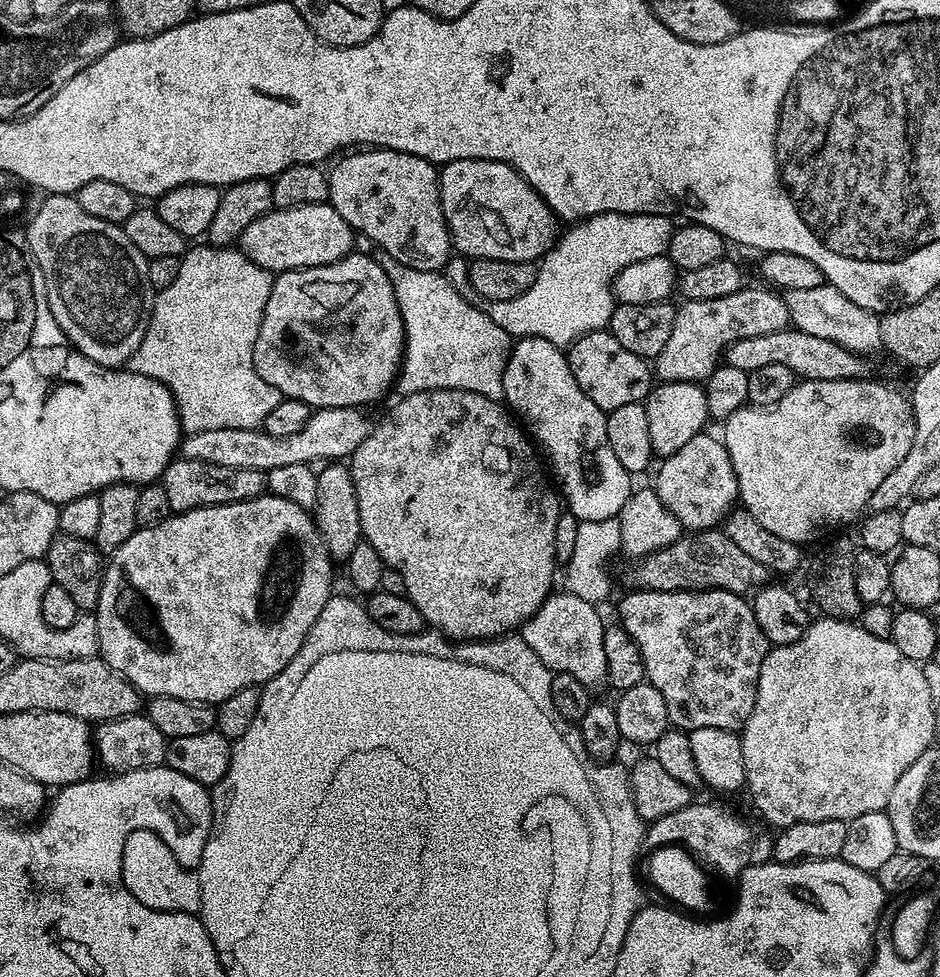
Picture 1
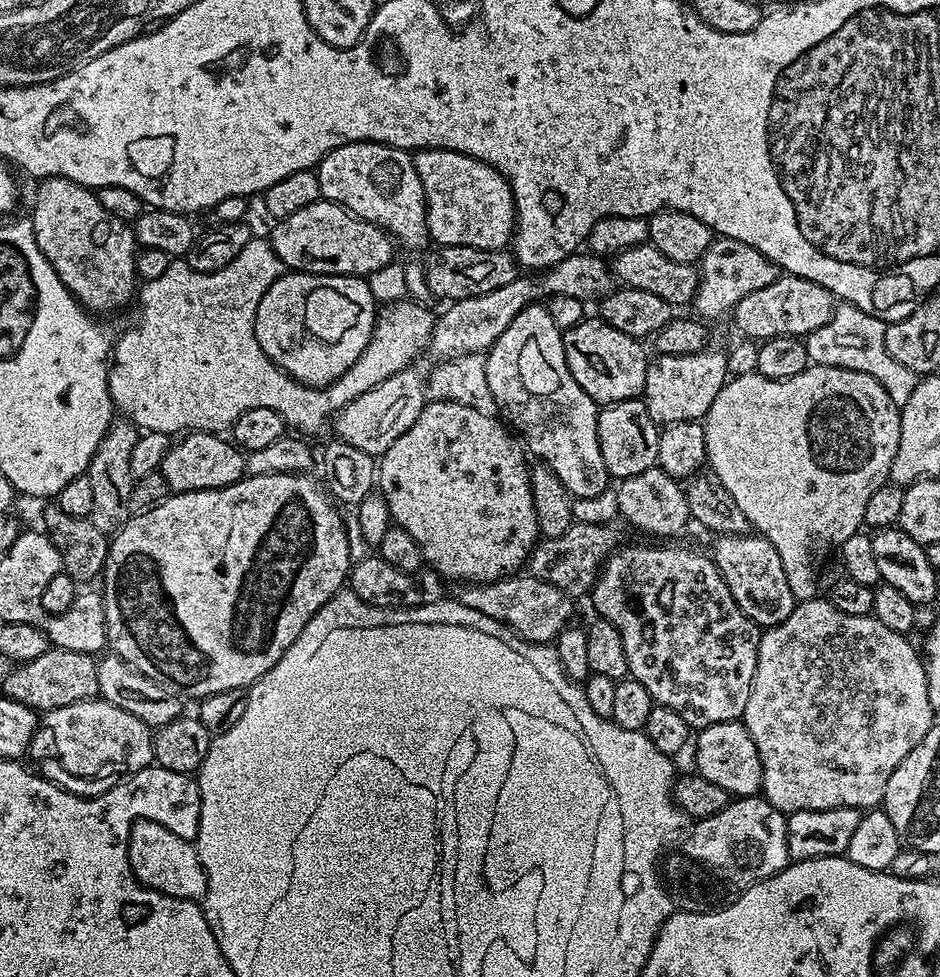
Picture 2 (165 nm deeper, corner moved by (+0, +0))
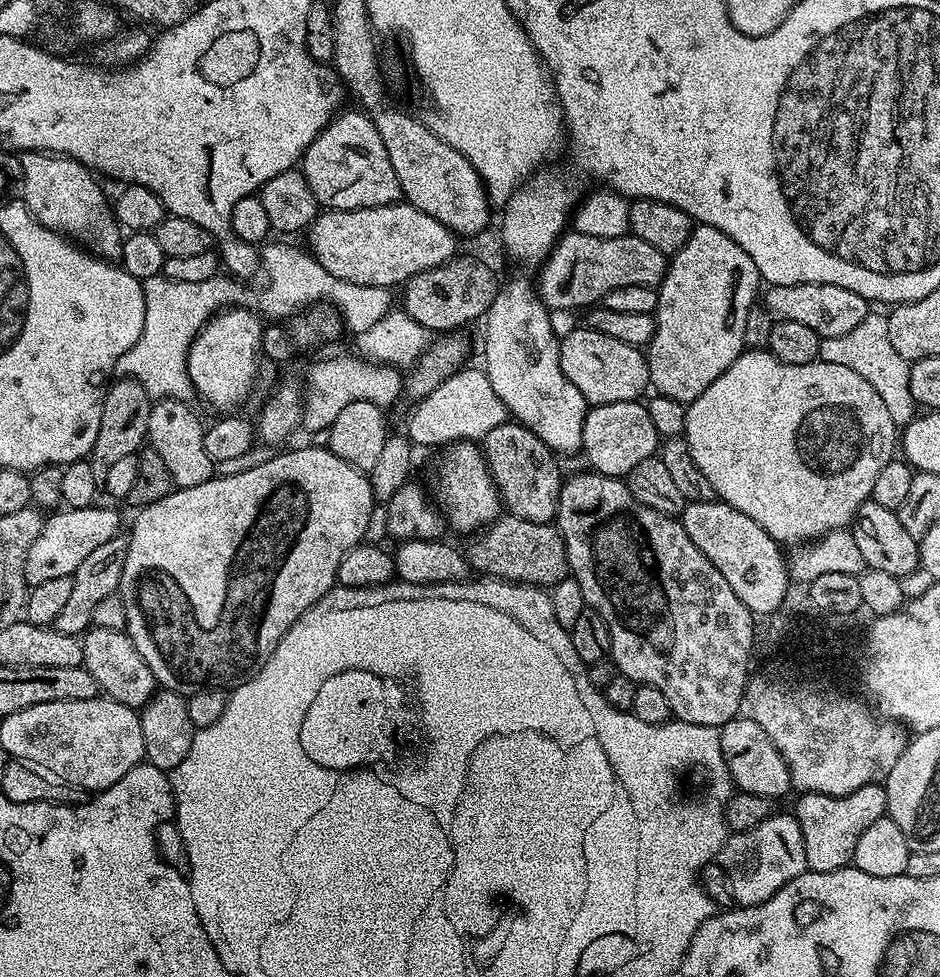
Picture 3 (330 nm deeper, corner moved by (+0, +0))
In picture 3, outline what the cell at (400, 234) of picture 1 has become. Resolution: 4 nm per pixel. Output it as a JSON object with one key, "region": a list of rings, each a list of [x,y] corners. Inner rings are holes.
{"region":[[[341,111],[333,116],[314,138],[302,157],[302,171],[321,209],[349,212],[397,203],[402,193],[398,174],[390,166],[390,154],[382,146],[382,134],[374,126],[371,115],[363,111]]]}

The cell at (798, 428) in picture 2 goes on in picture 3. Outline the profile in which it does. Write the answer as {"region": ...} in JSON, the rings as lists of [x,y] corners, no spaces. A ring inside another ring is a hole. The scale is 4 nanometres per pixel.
{"region":[[[745,350],[721,376],[706,386],[706,390],[702,390],[702,394],[698,394],[698,398],[694,398],[692,404],[687,405],[687,409],[682,436],[688,442],[688,449],[698,470],[706,474],[706,482],[710,482],[713,493],[724,503],[734,506],[734,510],[742,510],[746,518],[754,518],[754,522],[758,522],[758,526],[762,526],[770,538],[784,546],[799,546],[818,540],[827,532],[848,528],[856,518],[856,511],[870,499],[878,474],[898,452],[898,426],[894,418],[890,418],[874,386],[870,386],[866,378],[854,374],[854,370],[846,366],[834,366],[834,362],[821,359],[806,366],[790,366],[786,362],[778,362],[778,358],[774,358],[767,350]]]}

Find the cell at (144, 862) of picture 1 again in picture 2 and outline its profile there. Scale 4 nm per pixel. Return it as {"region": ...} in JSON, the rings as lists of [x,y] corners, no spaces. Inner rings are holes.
{"region":[[[138,819],[132,823],[128,839],[128,857],[131,869],[140,884],[156,892],[164,893],[179,900],[201,901],[208,889],[208,880],[195,845],[182,839],[161,823],[152,819]]]}

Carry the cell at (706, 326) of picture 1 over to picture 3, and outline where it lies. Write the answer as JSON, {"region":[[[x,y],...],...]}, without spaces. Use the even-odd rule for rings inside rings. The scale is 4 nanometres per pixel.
{"region":[[[773,284],[767,291],[763,293],[762,304],[772,315],[773,321],[799,322],[799,324],[810,326],[810,330],[814,330],[822,338],[838,338],[838,334],[847,334],[848,331],[854,330],[854,326],[858,326],[862,318],[866,318],[870,311],[869,300],[862,298],[862,294],[854,294],[854,290],[842,290],[842,286]]]}

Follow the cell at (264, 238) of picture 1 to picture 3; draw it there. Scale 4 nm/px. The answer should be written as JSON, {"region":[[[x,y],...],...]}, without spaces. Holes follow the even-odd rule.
{"region":[[[407,202],[349,212],[321,211],[312,227],[307,229],[307,236],[307,247],[322,270],[330,270],[330,274],[342,278],[342,282],[385,290],[391,290],[395,284],[407,284],[414,274],[445,264],[458,252],[456,233],[442,226],[438,218],[430,218],[430,214]]]}

